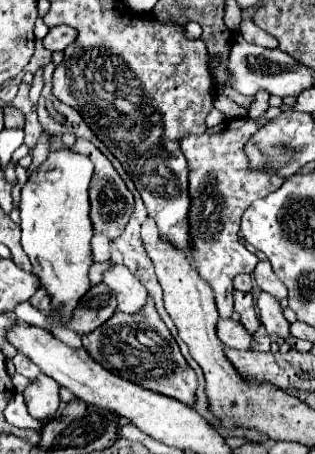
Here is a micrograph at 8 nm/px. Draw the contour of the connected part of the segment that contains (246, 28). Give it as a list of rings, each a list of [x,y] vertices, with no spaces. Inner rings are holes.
[[[242,21],[240,23],[240,35],[248,41],[248,43],[256,43],[256,45],[260,45],[260,47],[278,47],[278,43],[276,43],[276,39],[272,37],[272,35],[268,35],[268,33],[264,33],[254,21]]]

